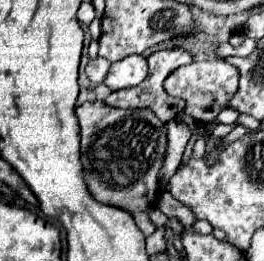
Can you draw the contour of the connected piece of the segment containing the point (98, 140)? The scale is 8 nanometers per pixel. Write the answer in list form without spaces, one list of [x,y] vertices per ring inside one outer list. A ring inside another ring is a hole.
[[[85,102],[75,110],[79,120],[81,164],[95,200],[127,208],[145,236],[155,232],[147,208],[157,202],[159,168],[167,148],[165,124],[151,110],[121,110],[105,102]]]

